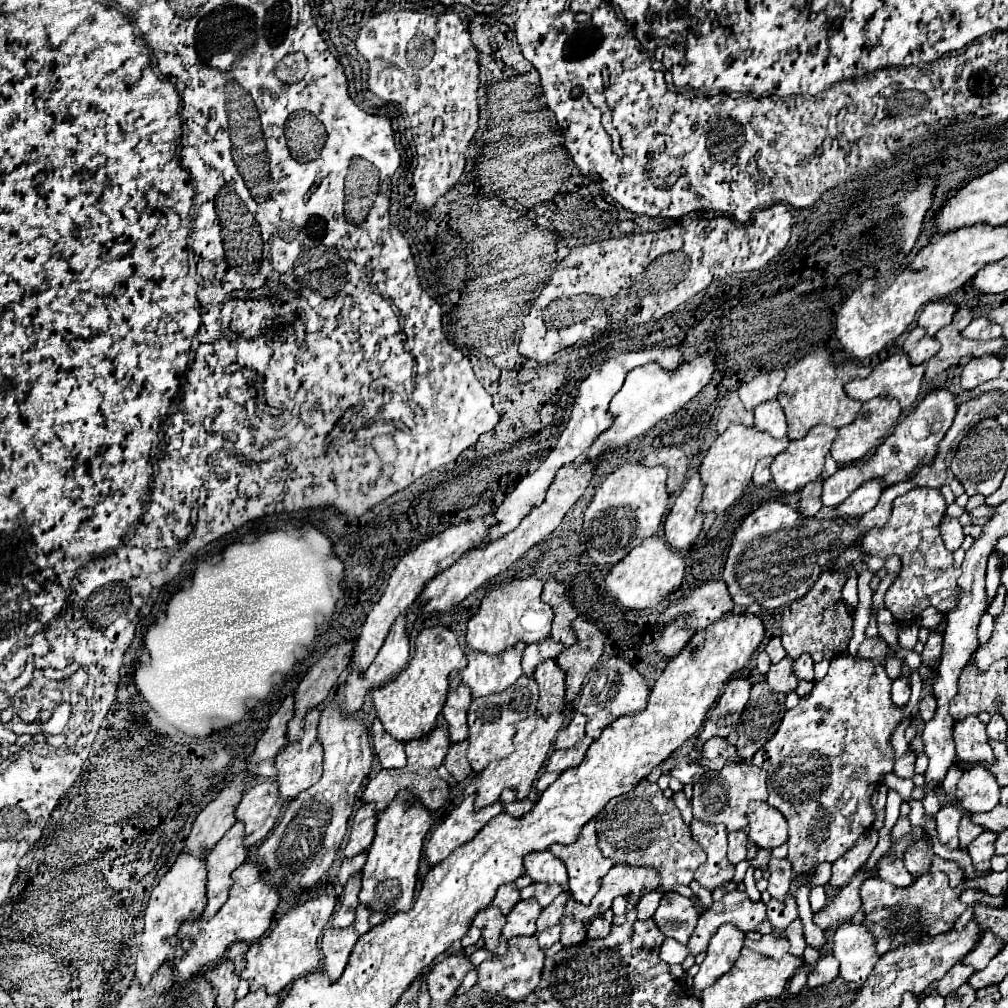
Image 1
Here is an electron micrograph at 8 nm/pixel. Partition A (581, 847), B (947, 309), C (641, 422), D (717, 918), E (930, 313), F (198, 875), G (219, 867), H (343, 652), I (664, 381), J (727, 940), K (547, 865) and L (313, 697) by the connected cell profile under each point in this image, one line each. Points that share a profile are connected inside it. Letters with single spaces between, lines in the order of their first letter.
A
B E
C I
D
F
G
H L
J
K

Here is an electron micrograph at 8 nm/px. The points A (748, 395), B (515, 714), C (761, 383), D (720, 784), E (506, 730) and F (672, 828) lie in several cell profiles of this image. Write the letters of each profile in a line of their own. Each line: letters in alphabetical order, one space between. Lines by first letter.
A C
B E
D
F

